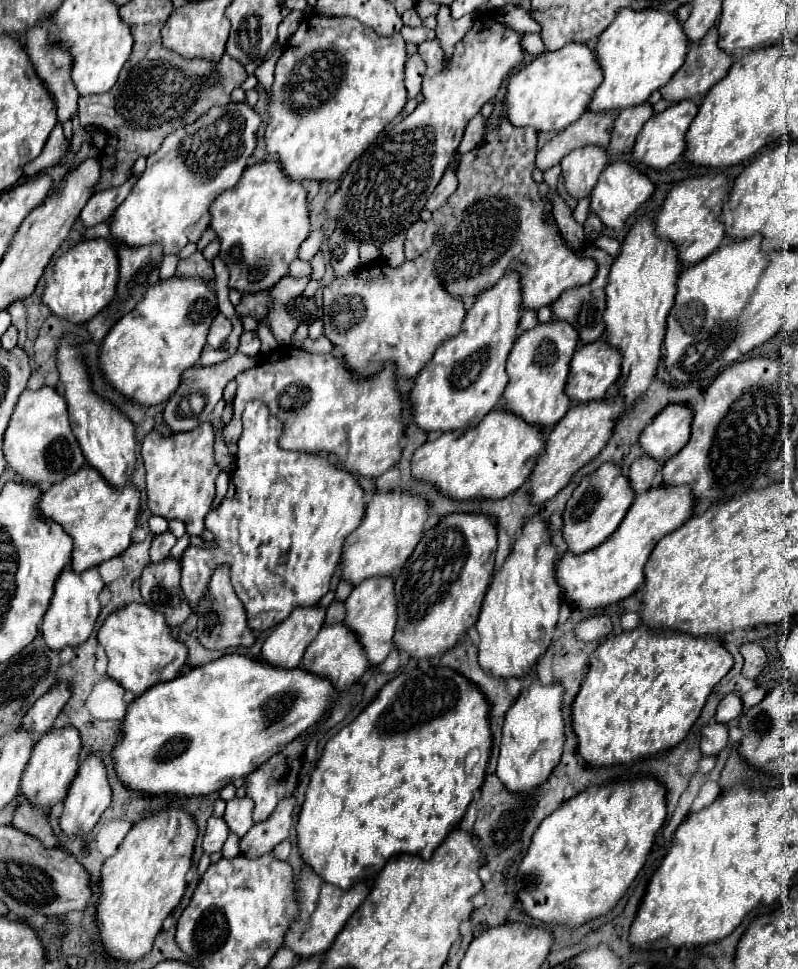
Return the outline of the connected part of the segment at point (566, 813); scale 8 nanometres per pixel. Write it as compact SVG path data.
M652 777L588 787L574 799L564 801L562 809L546 817L546 821L542 821L542 825L534 831L532 843L518 867L514 893L522 903L524 913L542 923L562 923L566 929L576 929L612 911L644 867L656 831L664 825L664 819L666 789Z

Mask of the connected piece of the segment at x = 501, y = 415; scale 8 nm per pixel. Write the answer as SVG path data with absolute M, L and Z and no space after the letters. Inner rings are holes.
M494 409L474 429L442 433L438 439L418 447L412 455L412 479L426 481L456 501L502 499L528 479L542 451L542 429L524 423L518 415L504 409Z

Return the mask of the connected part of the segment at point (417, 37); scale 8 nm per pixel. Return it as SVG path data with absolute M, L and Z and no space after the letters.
M406 25L402 27L400 34L407 43L411 42L415 45L419 45L420 43L427 40L432 40L436 36L435 31L432 29L428 29L423 26L411 28Z

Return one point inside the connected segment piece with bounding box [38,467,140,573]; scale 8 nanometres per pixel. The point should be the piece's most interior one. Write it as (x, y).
(100, 520)

